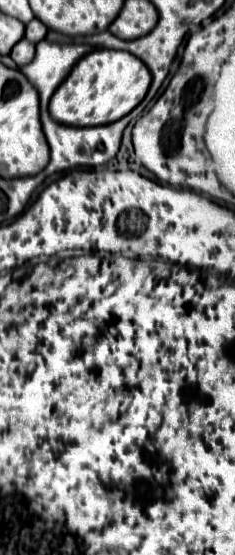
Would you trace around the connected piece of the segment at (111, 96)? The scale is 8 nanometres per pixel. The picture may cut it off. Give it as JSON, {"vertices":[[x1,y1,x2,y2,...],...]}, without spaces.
{"vertices":[[99,48,83,56,49,102,51,118,71,126,101,126,127,116,147,94,151,72,129,52]]}

